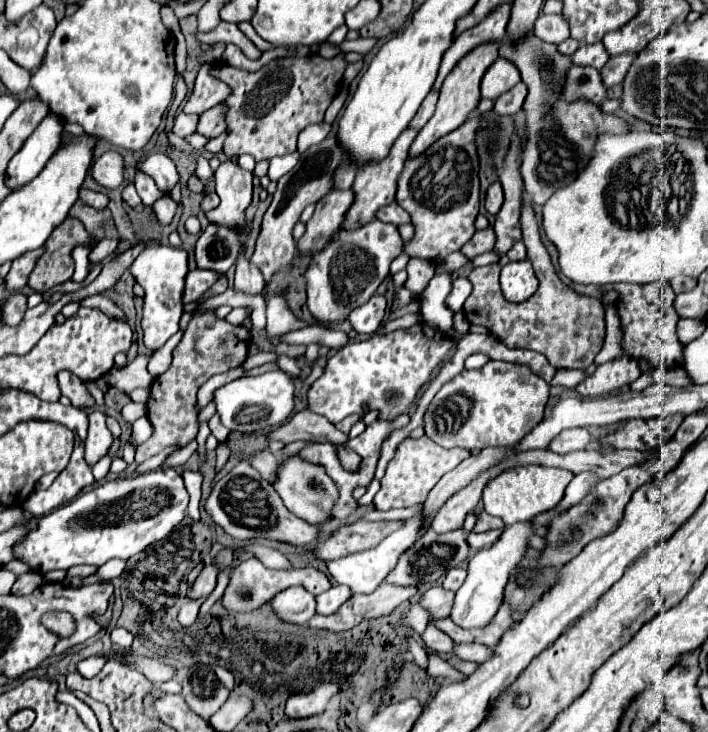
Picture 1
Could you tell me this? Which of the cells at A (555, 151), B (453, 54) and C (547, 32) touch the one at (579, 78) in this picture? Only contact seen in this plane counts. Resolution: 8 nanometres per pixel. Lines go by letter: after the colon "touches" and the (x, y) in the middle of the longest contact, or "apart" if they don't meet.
A: touches (575, 100)
B: apart
C: apart

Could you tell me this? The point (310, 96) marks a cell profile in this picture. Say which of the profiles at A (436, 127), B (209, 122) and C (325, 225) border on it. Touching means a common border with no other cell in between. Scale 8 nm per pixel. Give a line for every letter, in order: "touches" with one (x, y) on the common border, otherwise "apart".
A: apart
B: touches (224, 116)
C: apart

